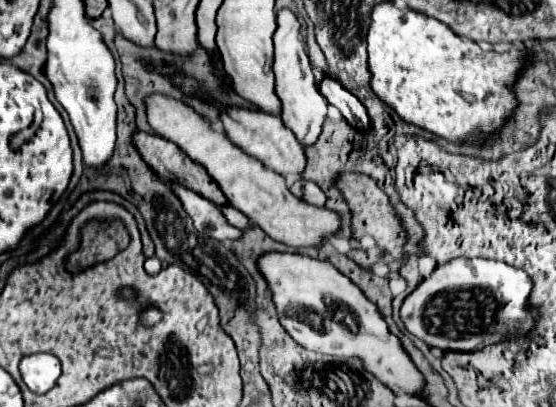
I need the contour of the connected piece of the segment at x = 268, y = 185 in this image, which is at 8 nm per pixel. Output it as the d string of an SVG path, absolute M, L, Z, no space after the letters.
M154 92L144 98L144 104L154 134L178 144L192 160L196 160L224 192L228 204L248 216L248 220L260 226L270 238L292 248L320 246L322 238L332 236L340 228L340 216L336 216L336 212L332 216L332 212L324 208L312 208L298 200L288 190L284 176L268 170L260 160L242 152L242 148L238 148L222 128L216 128L210 118L202 116L186 102Z

